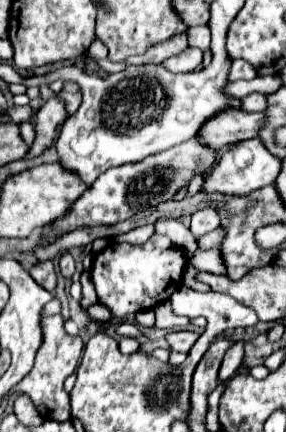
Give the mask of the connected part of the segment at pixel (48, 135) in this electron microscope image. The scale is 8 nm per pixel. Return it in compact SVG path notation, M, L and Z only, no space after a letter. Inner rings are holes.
M55 96L37 114L37 136L35 136L35 142L33 142L27 158L43 154L53 144L53 140L55 140L55 128L63 120L67 120L67 112L65 112L63 102Z

